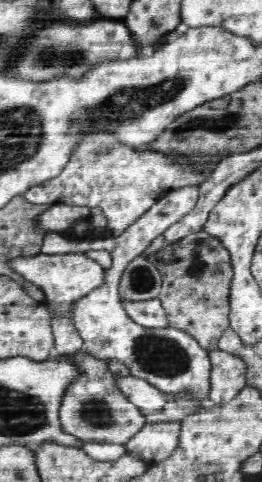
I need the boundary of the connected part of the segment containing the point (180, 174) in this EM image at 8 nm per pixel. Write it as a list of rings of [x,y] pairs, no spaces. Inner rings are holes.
[[[101,129],[101,131],[95,131],[95,133],[89,133],[89,135],[85,135],[85,137],[83,137],[83,141],[81,141],[81,145],[79,145],[79,147],[77,147],[77,149],[72,151],[72,155],[73,157],[71,157],[71,159],[69,159],[69,161],[67,162],[67,165],[65,165],[63,167],[63,171],[61,171],[61,173],[57,174],[55,177],[53,177],[52,179],[49,179],[49,181],[45,181],[45,182],[40,182],[39,185],[33,185],[31,186],[31,189],[27,189],[27,191],[25,191],[25,193],[23,194],[24,198],[27,201],[30,201],[31,203],[35,203],[37,205],[55,205],[55,204],[67,204],[67,205],[79,205],[79,206],[85,206],[88,208],[91,207],[101,207],[103,213],[106,215],[106,225],[105,228],[109,231],[109,234],[113,237],[117,237],[119,234],[123,233],[123,231],[125,231],[125,229],[127,229],[127,227],[129,227],[129,225],[131,225],[131,223],[135,223],[135,221],[137,221],[137,219],[139,219],[139,217],[141,217],[141,215],[143,215],[144,213],[147,213],[147,211],[149,211],[149,209],[151,209],[151,207],[153,207],[153,205],[155,205],[155,203],[157,203],[157,201],[159,201],[159,199],[163,199],[163,197],[165,197],[165,195],[167,195],[168,193],[171,193],[171,191],[175,191],[177,189],[181,189],[181,187],[187,187],[187,186],[199,186],[201,185],[201,183],[203,183],[203,181],[205,181],[205,179],[209,179],[209,177],[211,177],[211,173],[212,171],[216,168],[217,165],[213,164],[212,166],[199,166],[198,168],[193,168],[193,166],[189,166],[189,164],[187,164],[187,162],[185,162],[185,160],[183,159],[176,159],[174,158],[174,156],[170,156],[170,155],[163,155],[160,152],[151,152],[149,151],[145,151],[143,149],[135,149],[135,148],[131,148],[130,146],[123,146],[123,143],[121,141],[118,141],[117,137],[113,137],[113,135],[111,135],[111,133],[105,133],[105,131],[110,131],[110,130],[105,130],[105,129]]]

